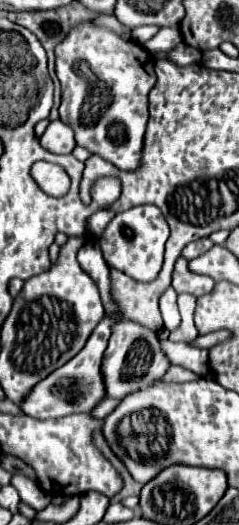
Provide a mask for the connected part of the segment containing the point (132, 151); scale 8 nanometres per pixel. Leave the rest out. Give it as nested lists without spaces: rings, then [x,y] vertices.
[[[90,20],[74,24],[66,38],[56,46],[56,76],[62,84],[60,120],[74,130],[78,146],[84,146],[120,170],[132,172],[140,168],[144,130],[148,122],[148,94],[156,82],[154,56],[138,42],[124,40],[110,28],[98,26]]]

